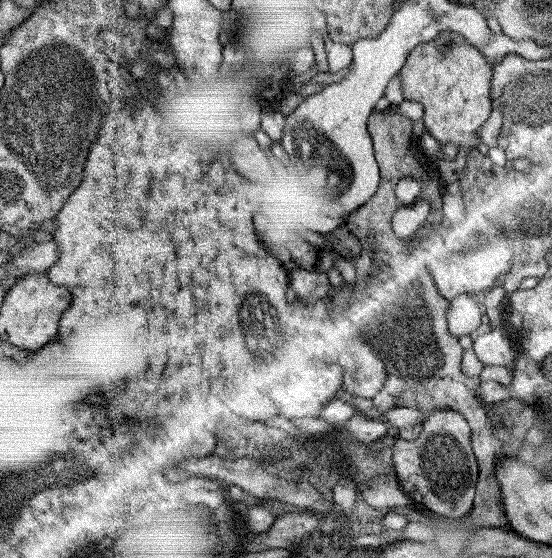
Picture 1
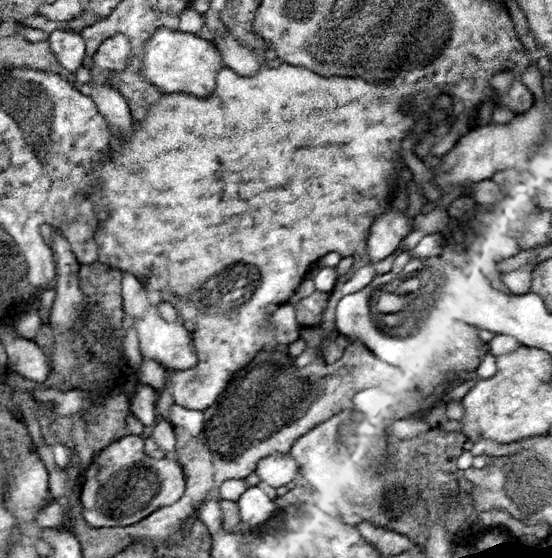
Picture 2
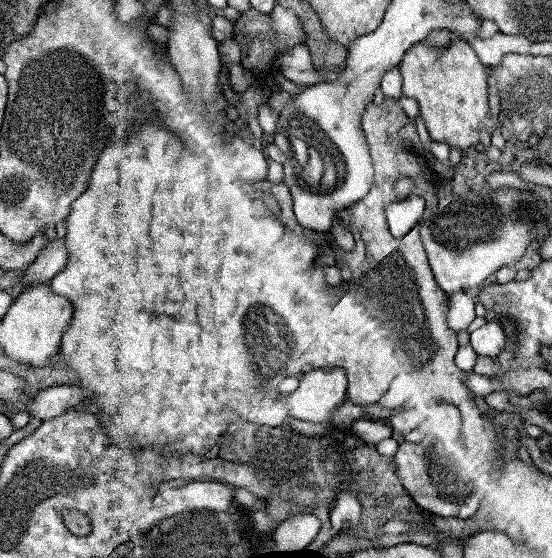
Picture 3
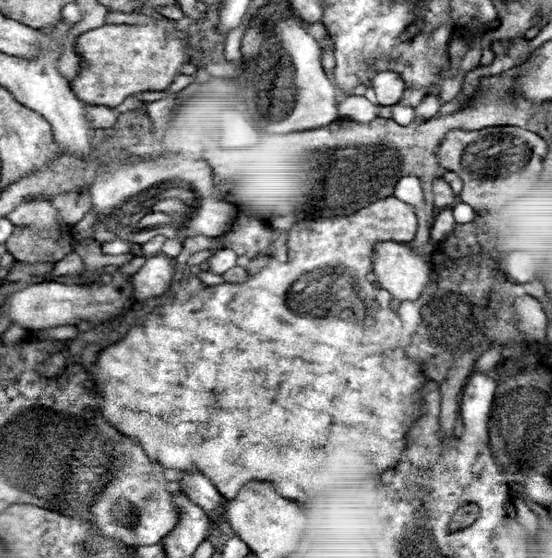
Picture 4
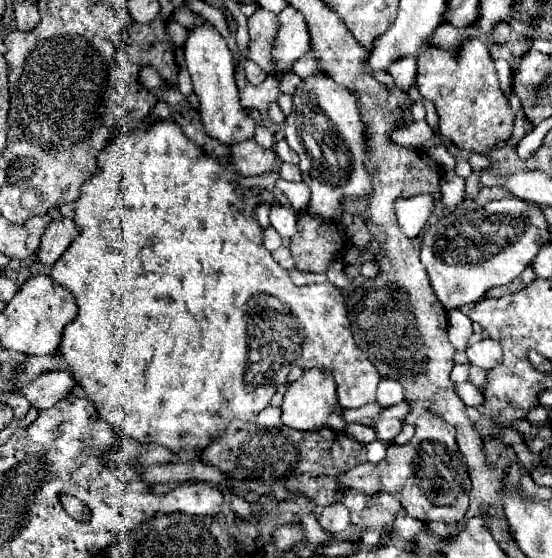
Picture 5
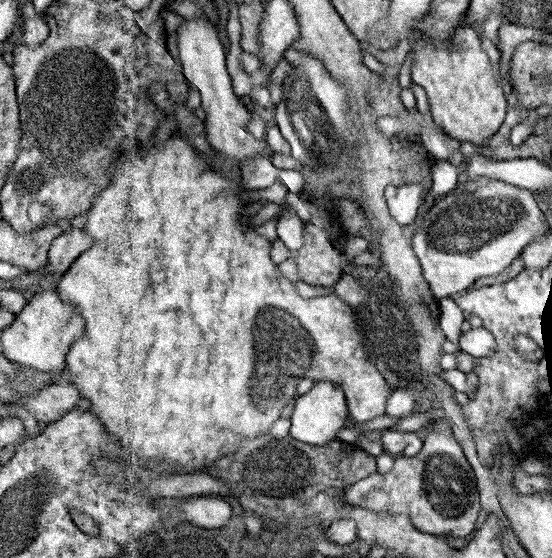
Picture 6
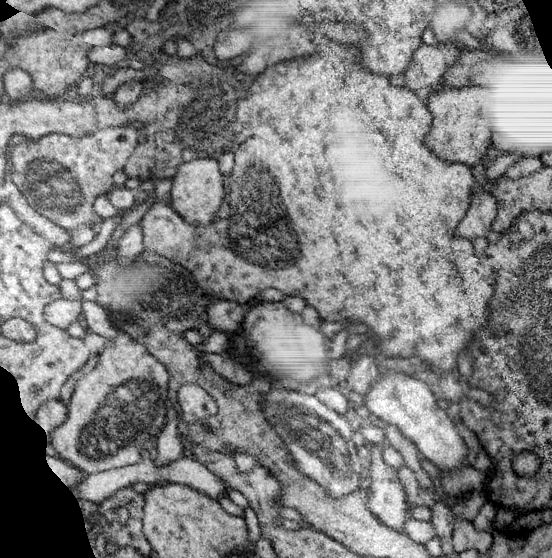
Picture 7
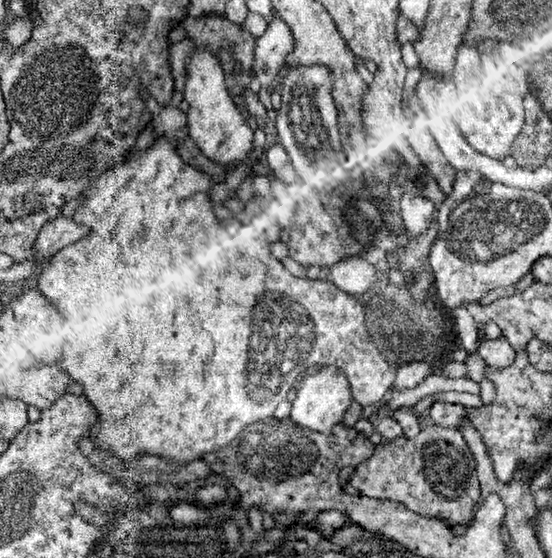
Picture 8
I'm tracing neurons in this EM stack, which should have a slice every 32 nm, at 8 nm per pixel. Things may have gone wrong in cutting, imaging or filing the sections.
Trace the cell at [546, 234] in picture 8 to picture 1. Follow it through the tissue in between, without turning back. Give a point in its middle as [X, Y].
[466, 253]

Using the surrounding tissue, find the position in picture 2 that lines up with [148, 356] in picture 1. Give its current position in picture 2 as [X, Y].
[172, 187]

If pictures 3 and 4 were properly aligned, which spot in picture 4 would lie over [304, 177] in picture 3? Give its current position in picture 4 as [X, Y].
[180, 220]

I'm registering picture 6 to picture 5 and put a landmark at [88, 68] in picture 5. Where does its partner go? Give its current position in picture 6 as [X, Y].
[97, 80]

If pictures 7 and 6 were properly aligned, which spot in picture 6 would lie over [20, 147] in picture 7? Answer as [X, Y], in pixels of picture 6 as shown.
[459, 534]

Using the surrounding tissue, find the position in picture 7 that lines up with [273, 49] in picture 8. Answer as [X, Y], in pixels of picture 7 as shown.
[388, 495]

